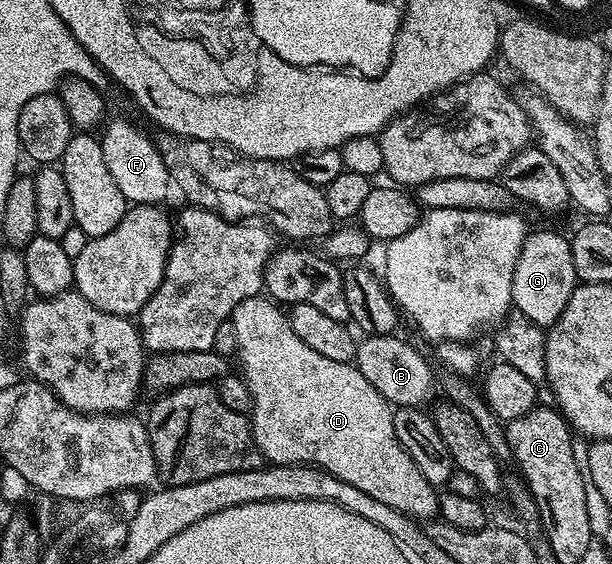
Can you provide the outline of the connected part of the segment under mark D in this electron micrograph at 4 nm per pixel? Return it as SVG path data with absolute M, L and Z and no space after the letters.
M258 294L239 302L231 317L235 335L239 337L236 355L236 359L241 360L239 372L253 399L253 441L262 457L273 466L312 464L343 482L351 482L355 490L371 494L371 498L391 506L391 510L399 510L412 520L432 521L438 515L438 489L427 482L427 478L423 478L423 470L419 470L415 458L411 458L399 438L395 438L395 422L390 403L352 363L334 362L332 358L323 358L323 354L311 350L311 346L307 346L307 342L303 342L303 338L291 330L288 315L280 310L272 299Z

